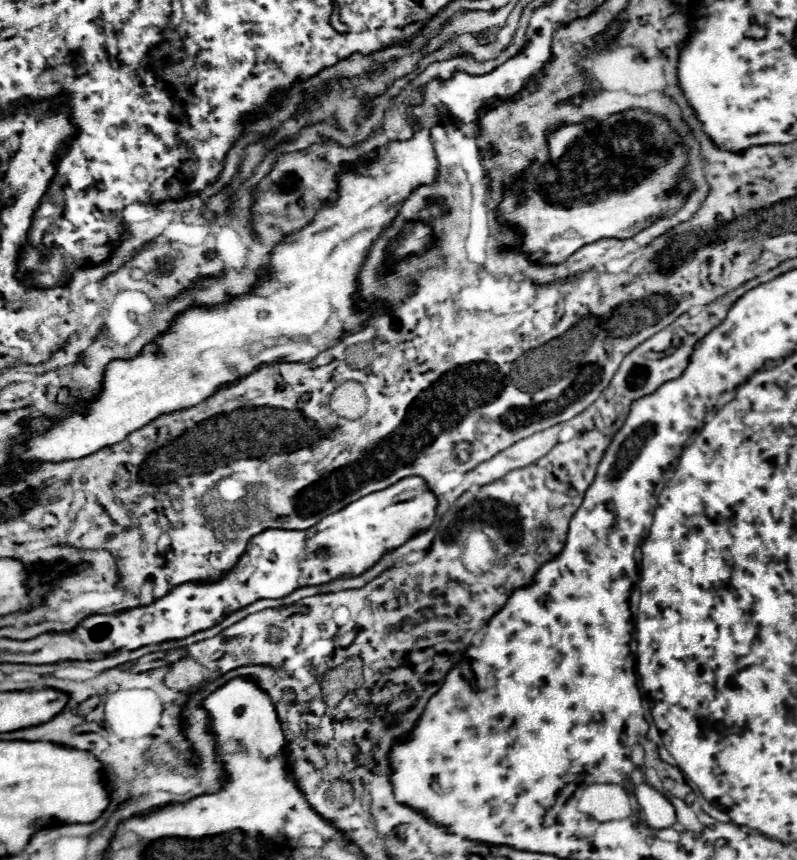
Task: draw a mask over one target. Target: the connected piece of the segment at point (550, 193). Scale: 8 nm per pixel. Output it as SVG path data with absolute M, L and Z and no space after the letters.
M628 110L628 112L622 112L622 114L614 114L612 118L608 118L604 122L586 122L586 124L578 124L578 126L562 124L562 126L556 128L556 132L552 132L548 136L548 144L550 144L550 160L548 162L534 162L534 166L530 168L528 176L522 182L524 202L522 202L522 196L518 192L508 192L502 200L502 204L500 204L500 216L498 216L500 222L524 228L522 250L530 256L530 260L538 260L538 262L544 262L544 264L558 264L558 262L564 262L570 254L574 254L580 246L596 242L600 238L630 238L636 232L640 232L642 228L650 226L656 218L672 216L686 202L686 198L682 194L674 194L674 192L670 192L670 188L676 184L678 174L680 174L682 166L686 164L688 150L686 150L682 138L674 136L674 130L664 122L664 118L660 118L656 114L650 114L646 110Z

